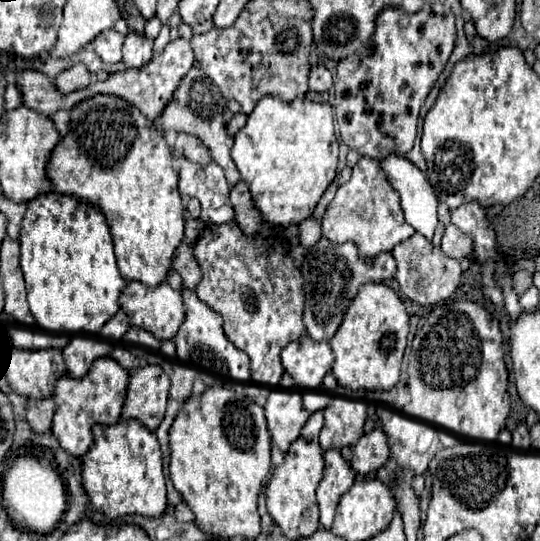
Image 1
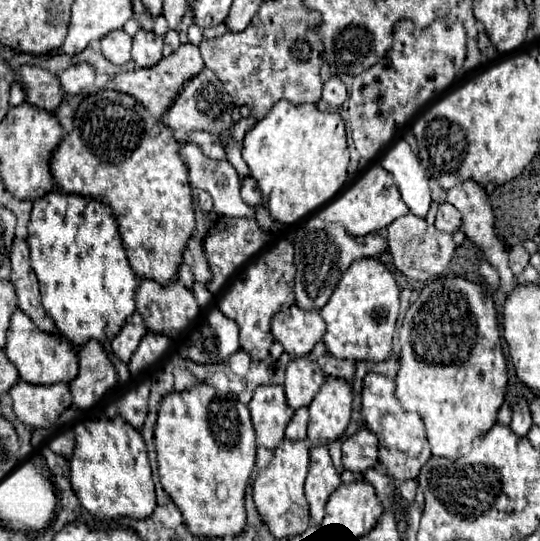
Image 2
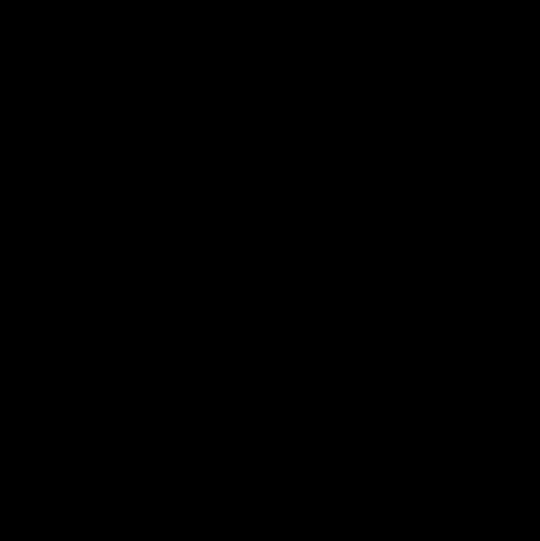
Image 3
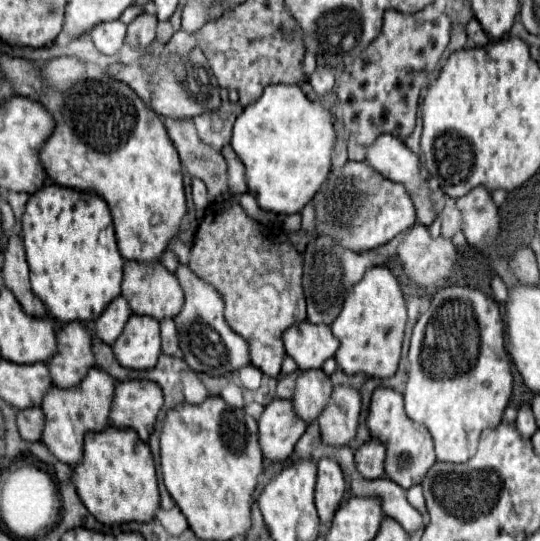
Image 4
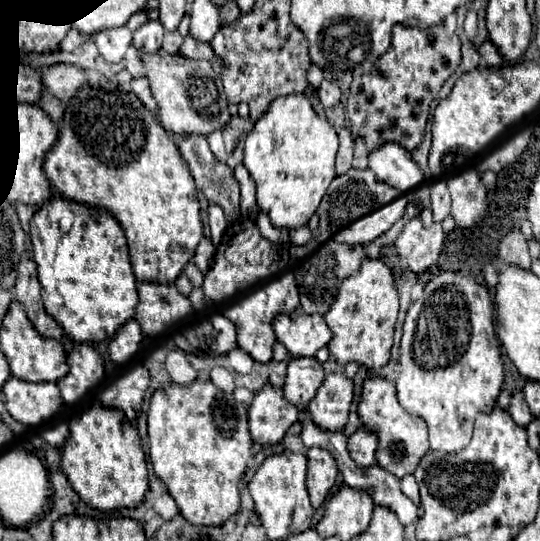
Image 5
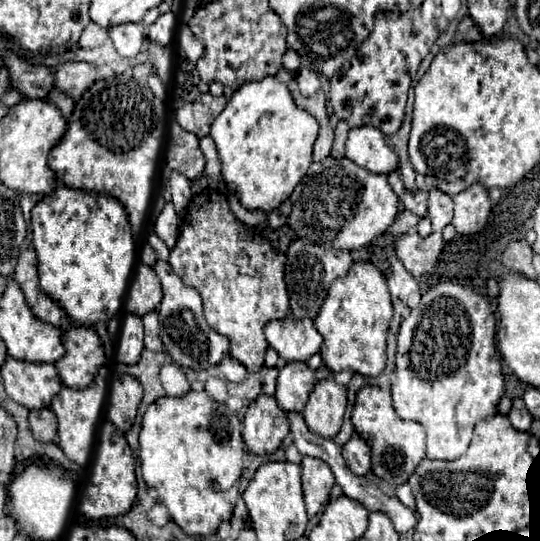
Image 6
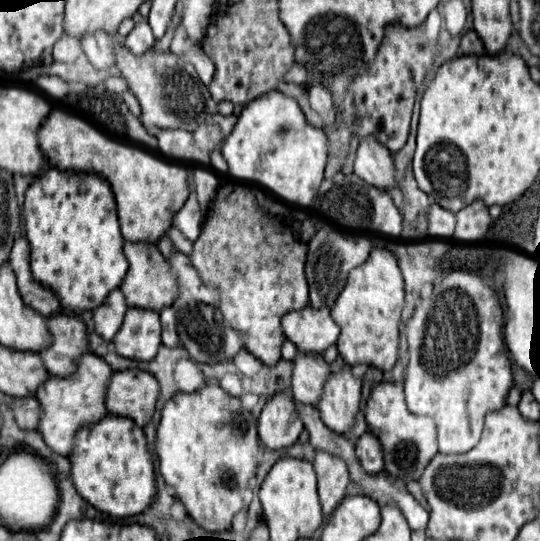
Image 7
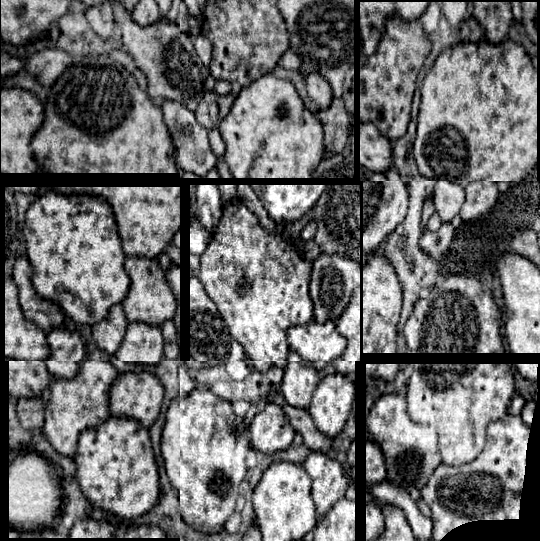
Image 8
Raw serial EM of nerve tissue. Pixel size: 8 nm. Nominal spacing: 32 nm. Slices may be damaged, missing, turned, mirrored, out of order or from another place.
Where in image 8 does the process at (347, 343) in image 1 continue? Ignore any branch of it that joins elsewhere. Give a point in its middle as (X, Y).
(368, 312)

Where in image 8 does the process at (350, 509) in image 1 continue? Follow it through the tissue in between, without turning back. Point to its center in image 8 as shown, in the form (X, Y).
(348, 521)

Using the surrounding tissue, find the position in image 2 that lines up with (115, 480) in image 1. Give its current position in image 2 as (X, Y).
(105, 483)

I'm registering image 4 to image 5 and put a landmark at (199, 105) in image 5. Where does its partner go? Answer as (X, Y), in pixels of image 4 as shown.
(189, 89)

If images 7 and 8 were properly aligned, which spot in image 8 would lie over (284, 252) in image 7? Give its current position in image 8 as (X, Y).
(289, 269)

